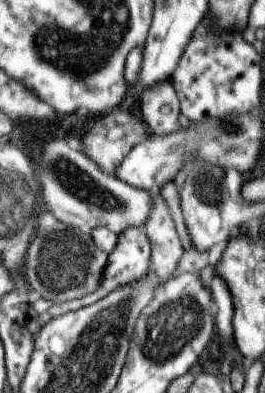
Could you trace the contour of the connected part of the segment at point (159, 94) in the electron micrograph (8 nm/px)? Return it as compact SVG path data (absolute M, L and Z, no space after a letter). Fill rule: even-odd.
M160 81L150 89L141 91L140 109L147 133L162 137L174 133L178 127L179 102L169 81Z

